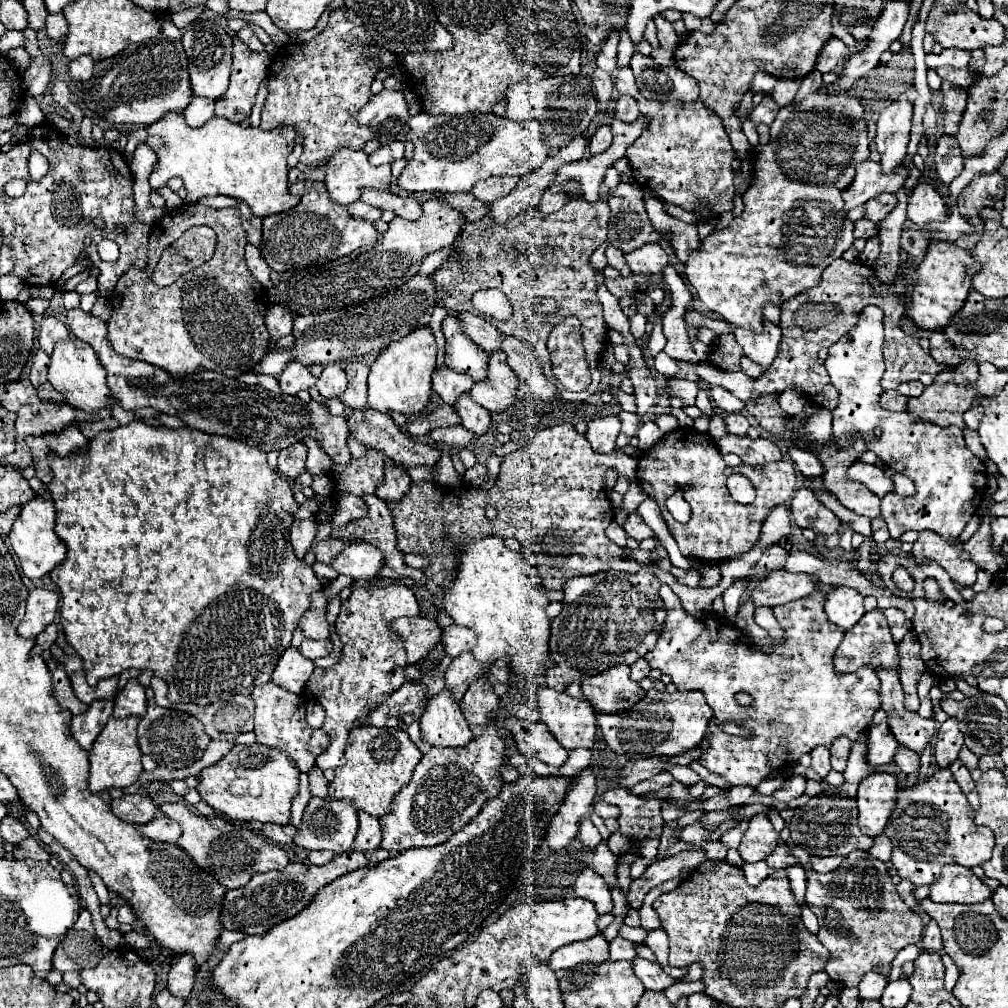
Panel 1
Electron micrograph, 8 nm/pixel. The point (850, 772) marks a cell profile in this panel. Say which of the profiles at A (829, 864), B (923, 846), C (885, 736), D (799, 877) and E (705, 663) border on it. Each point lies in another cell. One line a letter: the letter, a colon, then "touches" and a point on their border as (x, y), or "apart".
A: apart
B: apart
C: touches (867, 750)
D: apart
E: touches (859, 733)

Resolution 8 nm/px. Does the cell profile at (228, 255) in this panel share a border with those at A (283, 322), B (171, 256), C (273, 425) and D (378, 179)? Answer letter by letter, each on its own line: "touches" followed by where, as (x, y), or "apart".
A: touches (266, 327)
B: touches (190, 270)
C: touches (157, 365)
D: apart

